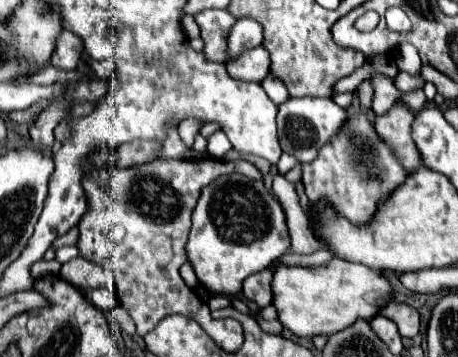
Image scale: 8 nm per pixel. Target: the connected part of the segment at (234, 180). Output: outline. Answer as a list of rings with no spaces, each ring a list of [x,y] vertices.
[[[231,173],[219,177],[201,191],[185,249],[187,261],[209,293],[237,295],[249,275],[269,267],[289,245],[283,209],[265,189],[263,181]]]

